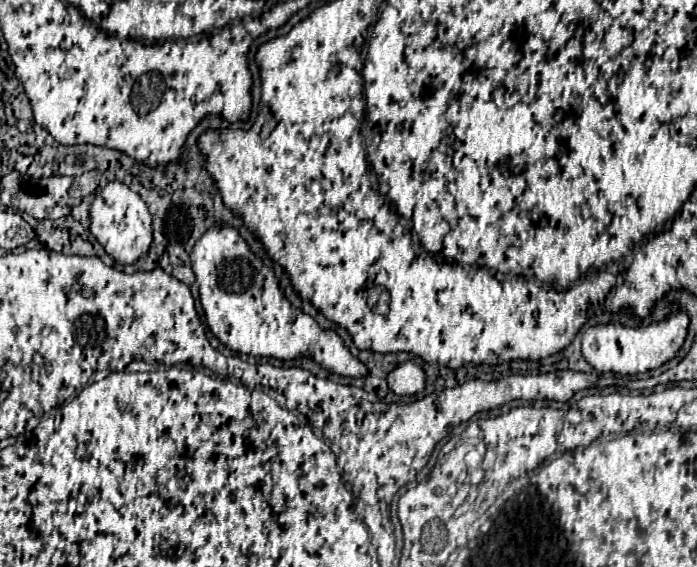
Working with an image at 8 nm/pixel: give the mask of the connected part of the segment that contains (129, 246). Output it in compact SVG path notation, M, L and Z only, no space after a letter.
M108 182L90 206L90 232L106 252L120 264L134 264L142 258L153 240L152 216L144 200L122 182Z

